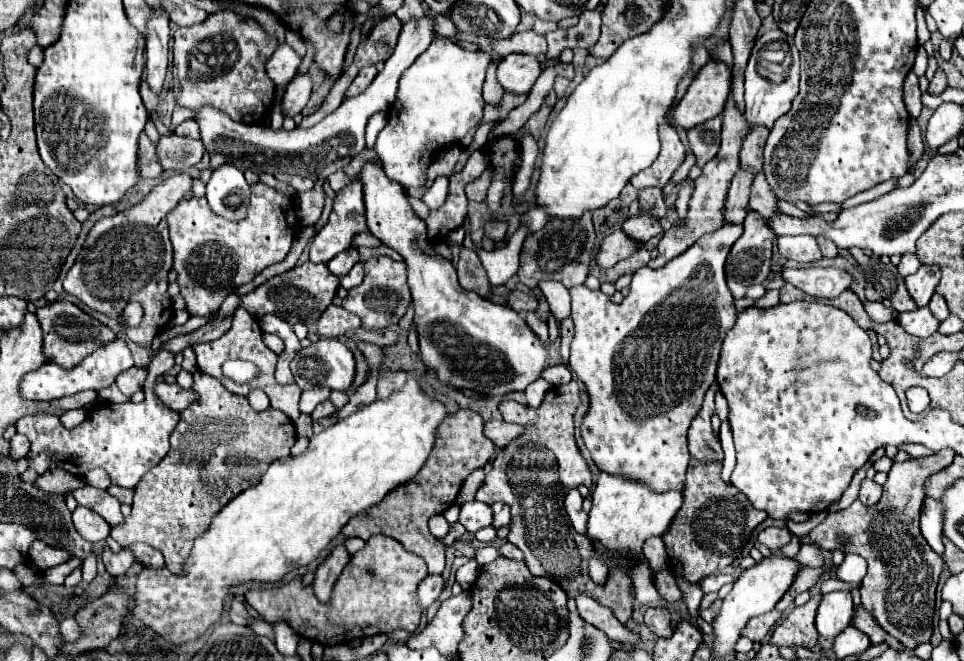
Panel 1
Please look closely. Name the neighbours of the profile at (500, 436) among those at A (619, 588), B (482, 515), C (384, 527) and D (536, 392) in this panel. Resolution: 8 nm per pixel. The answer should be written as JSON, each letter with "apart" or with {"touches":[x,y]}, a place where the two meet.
{"A":{"touches":[514,438]},"B":"apart","C":{"touches":[488,437]},"D":"apart"}

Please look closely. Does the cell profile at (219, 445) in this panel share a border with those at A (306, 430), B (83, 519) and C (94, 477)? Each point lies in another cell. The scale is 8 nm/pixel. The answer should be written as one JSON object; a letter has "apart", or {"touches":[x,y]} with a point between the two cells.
{"A":{"touches":[295,429]},"B":{"touches":[99,515]},"C":{"touches":[97,487]}}

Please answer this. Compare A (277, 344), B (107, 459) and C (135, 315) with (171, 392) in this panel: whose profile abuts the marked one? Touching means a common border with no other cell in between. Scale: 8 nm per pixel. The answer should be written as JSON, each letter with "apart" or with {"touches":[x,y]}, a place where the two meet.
{"A":"apart","B":{"touches":[160,401]},"C":"apart"}

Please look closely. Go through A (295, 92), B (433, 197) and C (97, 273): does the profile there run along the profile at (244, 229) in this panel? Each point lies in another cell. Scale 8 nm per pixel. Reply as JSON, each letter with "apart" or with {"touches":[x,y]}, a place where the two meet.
{"A":"apart","B":"apart","C":{"touches":[169,231]}}

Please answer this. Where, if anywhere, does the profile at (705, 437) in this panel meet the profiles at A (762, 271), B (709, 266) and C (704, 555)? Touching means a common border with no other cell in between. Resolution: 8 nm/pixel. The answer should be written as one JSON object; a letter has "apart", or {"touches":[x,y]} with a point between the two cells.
{"A":"apart","B":{"touches":[693,418]},"C":{"touches":[706,460]}}

